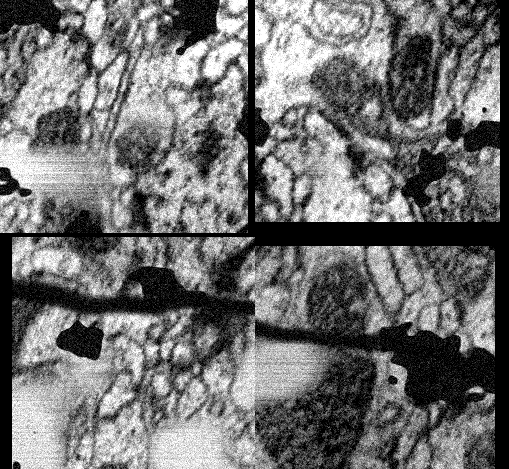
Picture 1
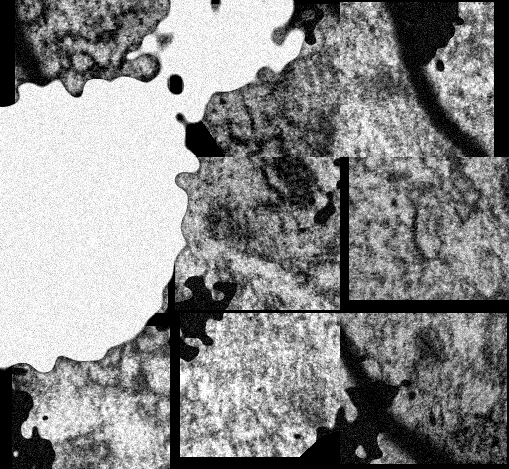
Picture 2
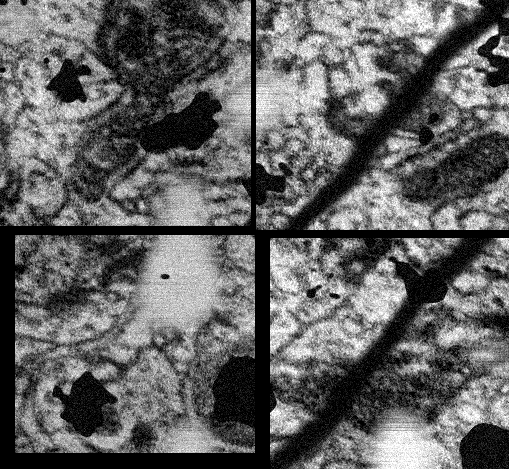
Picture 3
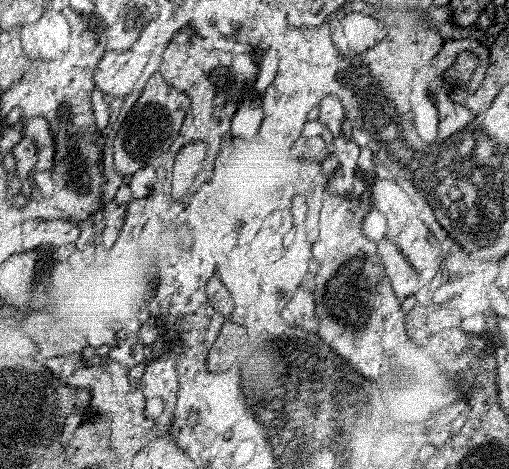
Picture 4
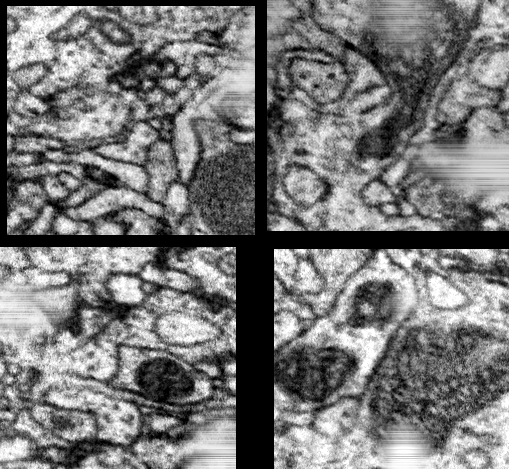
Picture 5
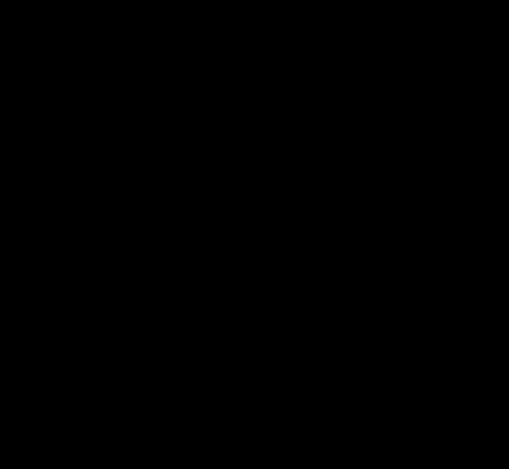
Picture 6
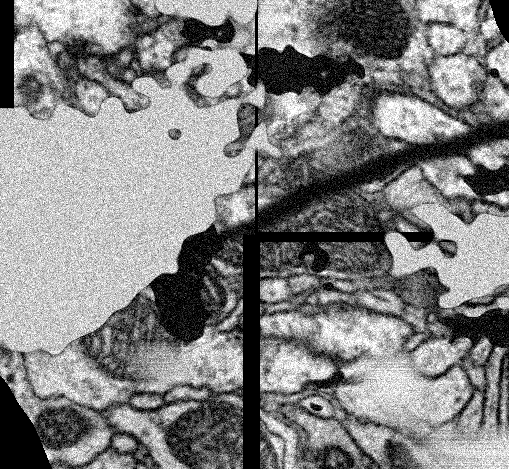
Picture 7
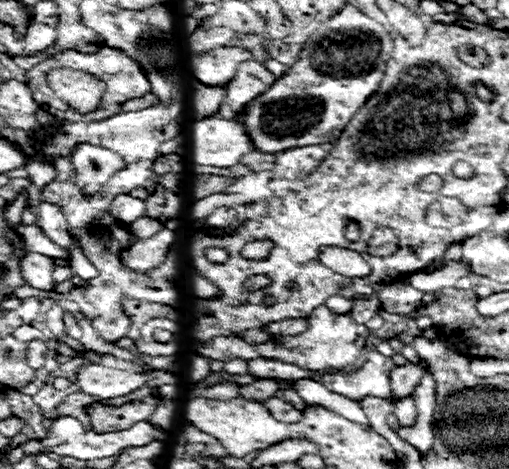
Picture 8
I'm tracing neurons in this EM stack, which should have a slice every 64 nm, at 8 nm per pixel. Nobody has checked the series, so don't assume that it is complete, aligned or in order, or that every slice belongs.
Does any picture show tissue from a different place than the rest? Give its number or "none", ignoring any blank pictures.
7

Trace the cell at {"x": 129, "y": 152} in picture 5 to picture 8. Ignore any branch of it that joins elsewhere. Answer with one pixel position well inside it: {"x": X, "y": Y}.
{"x": 373, "y": 379}

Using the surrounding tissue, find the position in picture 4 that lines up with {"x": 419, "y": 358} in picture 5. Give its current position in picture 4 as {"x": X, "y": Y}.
{"x": 337, "y": 407}

